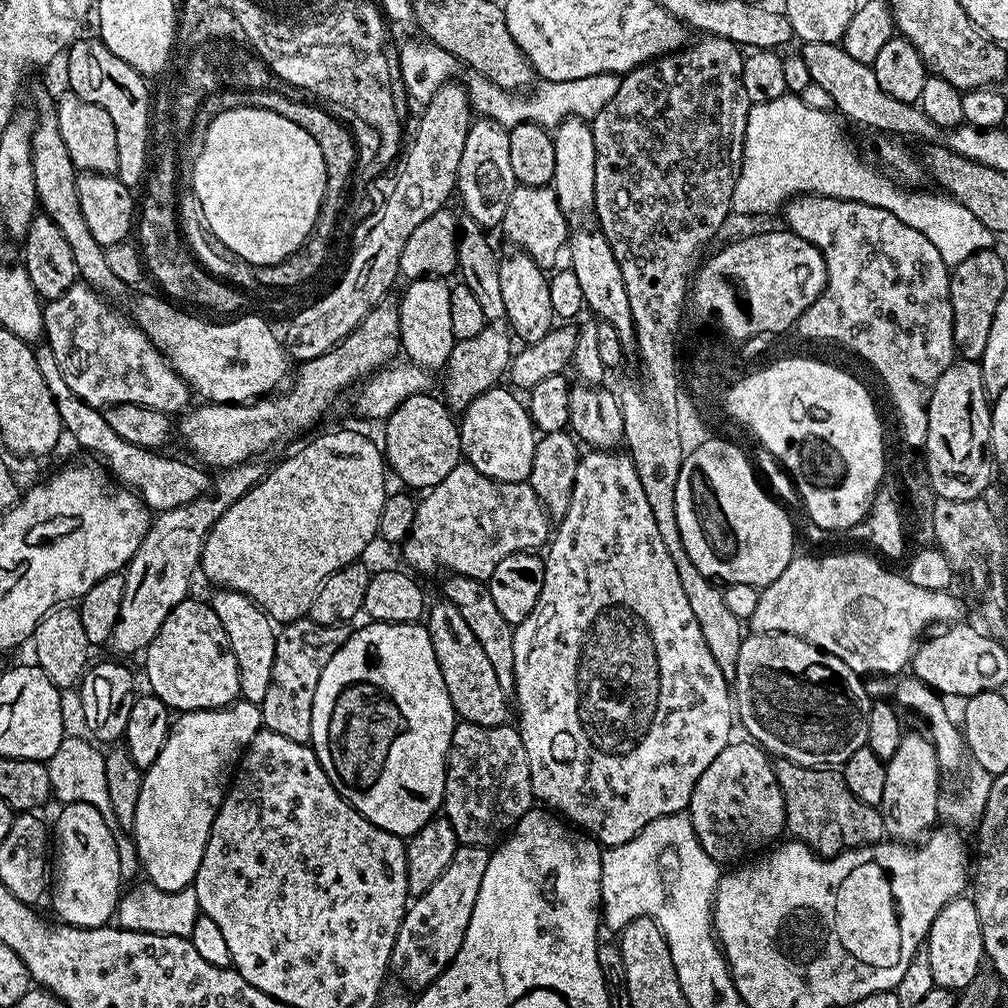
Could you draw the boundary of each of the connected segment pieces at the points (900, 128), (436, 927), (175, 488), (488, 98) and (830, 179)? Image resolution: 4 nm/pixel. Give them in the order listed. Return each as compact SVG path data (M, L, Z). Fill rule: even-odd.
M810 42L804 44L798 54L804 59L806 66L810 66L812 82L829 92L830 98L834 98L835 111L845 121L853 120L864 128L877 128L878 131L884 132L880 134L895 134L900 138L917 136L920 142L936 142L941 139L941 128L930 122L930 118L926 118L919 106L898 102L898 98L890 98L890 94L886 94L886 90L878 86L878 78L874 78L872 65L850 58L850 54L846 54L840 44Z
M460 844L438 882L409 903L394 942L390 965L391 975L406 989L423 990L433 984L446 966L450 966L454 954L458 954L458 946L466 938L466 926L470 926L470 914L474 914L474 902L482 886L482 874L486 874L489 855L487 847Z
M46 342L35 345L36 361L38 371L42 373L42 382L46 382L46 390L54 398L58 406L60 422L65 433L68 432L76 439L80 448L93 452L95 459L113 477L116 476L126 488L135 492L153 513L159 514L166 510L174 510L178 506L186 506L186 502L194 502L194 498L204 495L210 488L210 476L203 472L205 469L199 463L187 464L184 460L175 460L172 456L160 456L159 451L142 446L134 446L134 442L126 442L114 434L110 422L106 422L104 412L98 408L91 408L70 386L62 379L58 370L58 361L54 358L54 350ZM200 468L201 469L200 469ZM116 475L116 476L115 476Z
M617 73L590 74L590 78L574 78L570 82L554 82L553 80L540 80L537 92L528 90L523 95L515 91L500 88L486 78L472 74L466 80L468 90L468 103L475 115L487 118L504 128L513 128L526 122L541 124L542 127L554 130L570 116L577 116L579 120L591 121L618 94L621 77ZM524 96L524 97L520 97Z
M785 94L774 102L751 105L746 122L744 161L740 177L734 186L732 212L740 216L764 216L767 212L779 213L793 196L829 196L890 210L890 214L902 218L906 226L914 226L914 230L926 234L926 238L934 242L938 254L942 254L942 262L950 266L955 266L965 258L970 258L970 254L978 250L993 247L994 233L986 226L982 226L982 222L978 222L978 218L974 218L974 214L970 214L966 206L962 206L951 196L941 194L936 190L920 192L924 190L913 190L911 187L901 186L891 176L881 171L875 163L874 165L867 164L856 153L855 146L844 137L843 126L845 127L832 112L810 110L810 106L806 106L806 102L802 102L796 94Z

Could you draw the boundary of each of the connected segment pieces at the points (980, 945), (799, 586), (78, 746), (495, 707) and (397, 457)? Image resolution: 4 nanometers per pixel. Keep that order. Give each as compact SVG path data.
M967 895L950 901L934 918L928 931L926 951L930 958L930 971L934 974L937 988L963 990L974 983L981 975L980 963L985 963L984 943L982 942L982 926L978 922L976 903Z
M836 552L833 556L797 555L788 563L786 570L774 578L774 582L764 585L750 621L751 631L785 632L791 636L801 636L815 648L842 658L842 662L846 662L846 666L850 666L850 670L854 670L861 678L895 677L903 673L909 667L912 653L929 629L947 626L961 619L960 604L951 596L951 591L914 586L907 575L900 573L899 576L883 568L878 562L880 560L872 556L863 556L860 552Z
M65 735L63 742L58 746L58 750L54 750L54 754L46 761L50 774L52 796L55 799L60 799L61 805L85 804L86 806L94 806L94 810L98 810L102 814L102 822L106 822L106 826L110 826L110 834L114 838L118 850L118 870L121 881L135 881L142 872L140 853L136 850L135 840L120 825L118 818L114 815L114 810L110 806L110 793L106 786L104 752L101 749L96 749L99 747L91 739L81 736Z
M441 599L439 603L427 609L426 627L434 646L434 658L438 658L438 670L442 670L442 682L446 682L446 694L450 694L450 702L457 717L465 724L478 726L509 723L509 693L498 686L498 678L490 667L490 661L486 659L478 638L474 638L469 624L462 619L458 606L445 599Z
M423 392L417 396L406 398L400 406L388 415L388 419L383 421L384 440L382 439L382 451L386 457L386 464L389 469L396 471L396 476L409 489L420 488L427 490L442 482L450 470L454 470L456 465L461 463L462 453L460 451L460 429L458 420L450 411L447 404L439 395Z

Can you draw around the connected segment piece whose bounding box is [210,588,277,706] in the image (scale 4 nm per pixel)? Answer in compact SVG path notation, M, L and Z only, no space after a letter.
M220 588L210 597L214 614L226 630L230 650L238 662L238 686L240 696L258 706L266 698L266 689L270 686L270 673L274 670L274 646L277 629L268 615L246 594L235 592L232 588Z

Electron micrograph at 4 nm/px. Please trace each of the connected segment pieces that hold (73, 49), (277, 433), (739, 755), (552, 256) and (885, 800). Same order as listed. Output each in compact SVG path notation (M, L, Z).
M77 38L67 49L68 56L68 84L71 95L82 98L86 102L94 102L94 106L102 106L114 118L114 134L118 134L118 166L115 176L122 182L122 186L136 190L146 180L146 173L150 168L150 119L148 120L148 88L145 77L135 72L118 54L110 54L99 38L84 40Z
M382 302L372 308L359 326L326 354L301 363L296 368L296 381L287 385L289 388L285 396L269 394L246 404L204 402L201 408L189 407L178 420L179 439L181 436L188 443L197 461L205 465L213 464L213 469L223 470L263 457L263 452L274 447L279 440L314 427L323 418L324 411L335 402L340 391L343 393L351 389L365 376L386 367L401 355L400 310L395 303L388 303Z
M729 742L706 766L686 809L702 850L721 866L736 866L763 853L786 832L786 806L769 753L755 742L736 743Z
M517 184L514 194L510 194L510 203L506 205L506 218L502 218L500 228L508 235L512 246L526 253L538 267L548 270L553 267L551 264L562 256L569 243L568 224L570 224L569 217L564 215L555 188L546 184L542 186Z
M905 731L898 744L898 750L886 761L884 766L886 786L882 790L882 802L878 806L885 833L893 841L909 846L923 840L937 827L938 817L942 812L942 803L940 804L942 773L938 766L936 751L927 735L917 732Z

